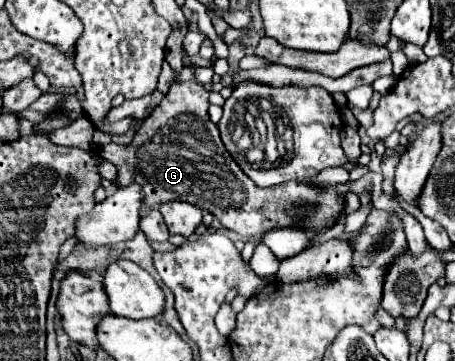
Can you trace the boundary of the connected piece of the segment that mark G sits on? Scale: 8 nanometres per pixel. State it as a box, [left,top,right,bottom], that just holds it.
[99,81,341,237]

